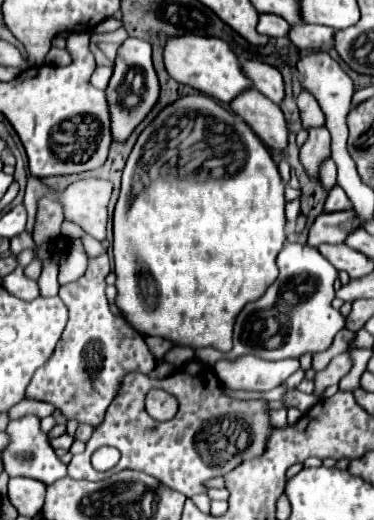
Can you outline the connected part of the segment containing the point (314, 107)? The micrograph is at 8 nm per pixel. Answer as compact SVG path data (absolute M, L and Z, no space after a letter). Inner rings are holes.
M301 90L301 94L297 96L297 106L301 110L301 120L303 120L305 130L311 126L323 126L325 124L325 114L321 112L321 106L317 104L317 100L311 92Z

